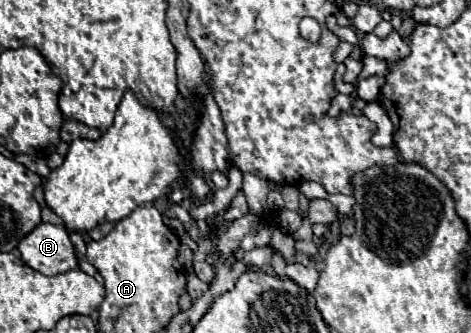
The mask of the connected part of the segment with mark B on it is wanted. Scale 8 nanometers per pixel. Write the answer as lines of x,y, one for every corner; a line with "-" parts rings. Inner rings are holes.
40,223
20,239
18,253
28,267
44,275
60,275
78,267
64,225

